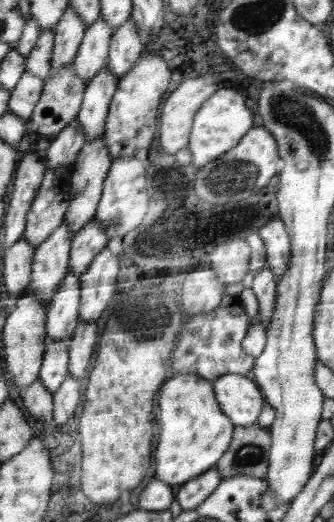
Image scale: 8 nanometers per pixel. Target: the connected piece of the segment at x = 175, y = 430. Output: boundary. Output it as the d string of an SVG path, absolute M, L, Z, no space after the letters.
M176 374L160 390L160 442L156 446L156 478L178 486L212 468L230 446L235 423L222 412L214 382L192 374Z

